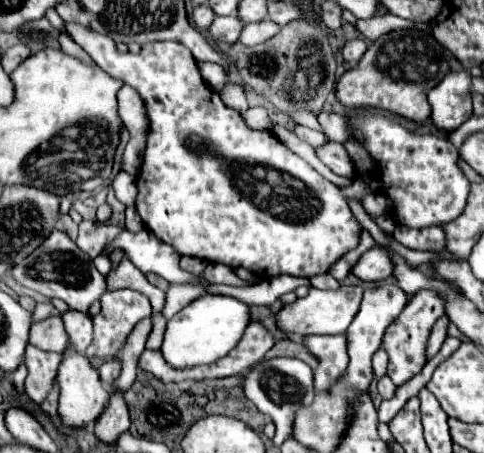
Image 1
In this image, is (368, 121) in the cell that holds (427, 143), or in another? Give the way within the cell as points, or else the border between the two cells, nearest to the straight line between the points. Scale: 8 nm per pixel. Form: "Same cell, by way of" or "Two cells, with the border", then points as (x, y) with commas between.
Same cell, by way of (398, 135)

